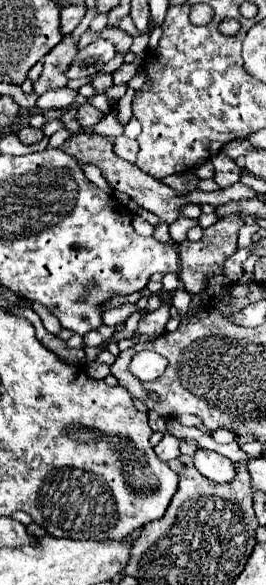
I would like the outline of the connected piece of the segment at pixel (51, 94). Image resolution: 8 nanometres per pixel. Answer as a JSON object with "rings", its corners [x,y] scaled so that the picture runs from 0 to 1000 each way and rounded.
{"rings":[[[256,147],[195,150],[195,154],[180,154],[173,161],[143,164],[135,181],[150,185],[150,191],[188,188],[188,185],[256,185],[256,181],[271,181],[286,161],[293,161],[293,154],[271,154],[271,150],[256,150]]]}

